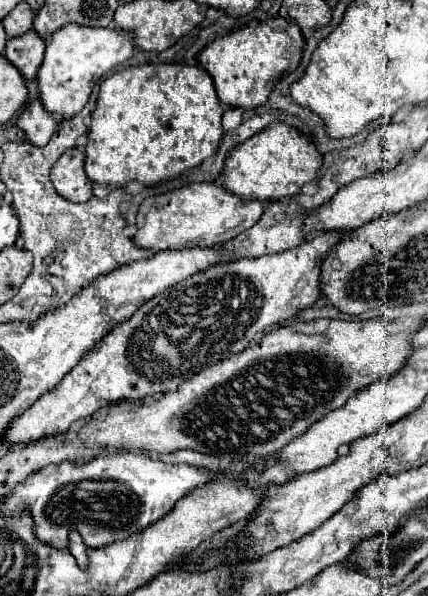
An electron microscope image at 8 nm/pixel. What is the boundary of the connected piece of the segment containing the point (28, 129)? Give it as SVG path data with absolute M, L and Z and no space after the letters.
M32 100L18 118L18 128L26 134L32 146L46 146L56 128L56 116L42 110L42 102Z

